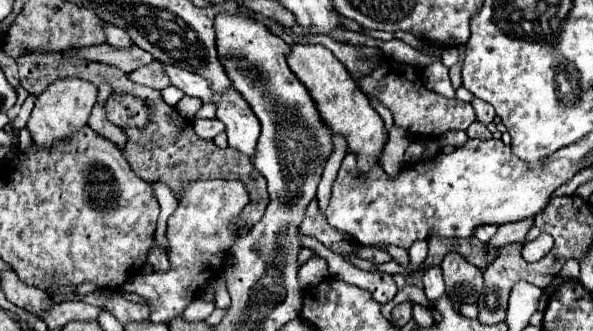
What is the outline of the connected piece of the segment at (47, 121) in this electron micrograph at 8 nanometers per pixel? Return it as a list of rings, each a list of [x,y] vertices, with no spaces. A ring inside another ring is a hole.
[[[62,78],[60,82],[52,82],[36,98],[36,106],[34,106],[32,116],[30,116],[28,124],[26,124],[26,128],[32,134],[32,140],[36,144],[40,144],[40,146],[48,146],[54,140],[66,138],[72,132],[86,126],[90,110],[96,104],[96,96],[98,96],[98,88],[92,82],[86,82],[82,78]]]

